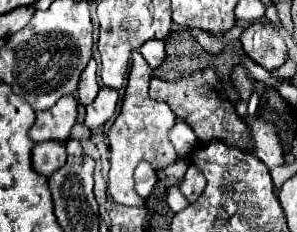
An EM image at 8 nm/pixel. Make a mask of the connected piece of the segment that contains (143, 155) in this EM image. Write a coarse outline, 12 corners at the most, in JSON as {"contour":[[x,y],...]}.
{"contour":[[133,52],[121,112],[109,128],[109,196],[145,208],[133,170],[177,160],[167,104],[149,98],[151,72]]}

